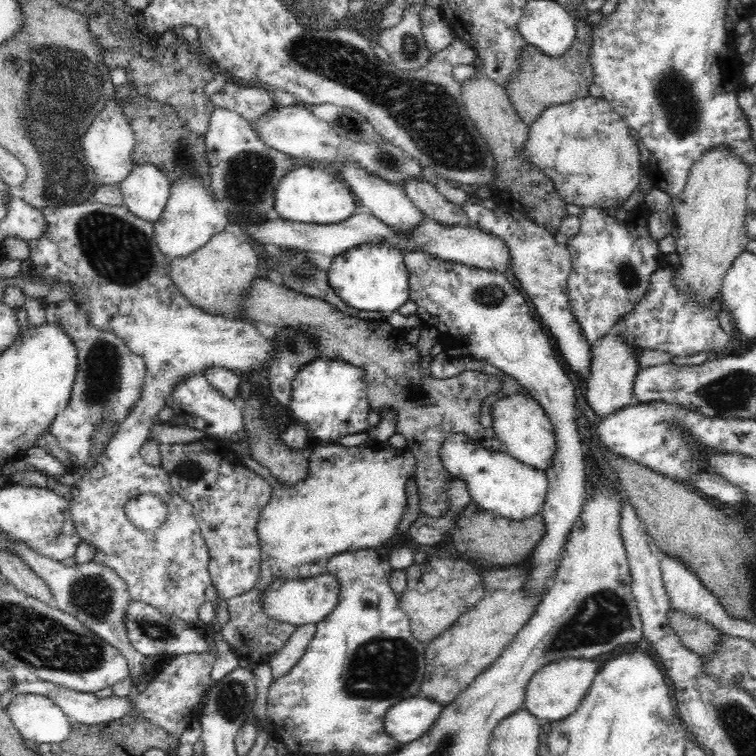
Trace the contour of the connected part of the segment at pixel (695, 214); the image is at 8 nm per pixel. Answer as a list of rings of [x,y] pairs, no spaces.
[[[716,149],[708,150],[708,152],[704,154],[704,156],[701,157],[689,171],[690,174],[687,178],[686,186],[683,188],[683,191],[678,197],[671,198],[669,207],[666,210],[668,217],[673,219],[672,232],[670,232],[670,235],[674,237],[676,250],[680,259],[680,268],[676,270],[676,280],[673,280],[672,272],[672,284],[676,285],[676,289],[680,290],[680,292],[685,292],[685,290],[682,290],[682,286],[688,286],[688,290],[692,290],[692,292],[694,292],[694,298],[696,298],[698,302],[702,302],[702,304],[710,304],[710,300],[712,300],[712,298],[720,297],[718,292],[721,292],[723,278],[726,276],[729,266],[732,266],[732,262],[736,260],[736,256],[740,254],[744,248],[746,248],[746,243],[749,240],[747,229],[745,228],[745,217],[747,214],[748,178],[754,171],[754,168],[742,162],[740,158],[737,158],[736,154],[730,153],[729,150]]]

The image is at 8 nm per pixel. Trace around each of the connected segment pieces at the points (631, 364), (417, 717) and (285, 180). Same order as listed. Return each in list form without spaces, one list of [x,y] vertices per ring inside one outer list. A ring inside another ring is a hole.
[[[618,330],[601,335],[596,346],[592,348],[592,368],[586,382],[586,402],[598,418],[631,404],[633,384],[640,369],[640,349],[642,348],[635,343],[627,342]]]
[[[423,696],[404,698],[388,710],[383,725],[388,736],[403,746],[422,738],[445,707]]]
[[[300,166],[286,173],[276,185],[273,214],[290,222],[306,222],[306,224],[332,225],[348,220],[360,210],[355,195],[338,179],[325,169]]]

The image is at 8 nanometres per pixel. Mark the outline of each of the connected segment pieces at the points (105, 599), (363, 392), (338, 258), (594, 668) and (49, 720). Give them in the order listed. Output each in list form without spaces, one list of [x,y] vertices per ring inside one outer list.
[[[14,539],[14,550],[24,560],[24,563],[40,578],[51,594],[58,601],[58,609],[79,618],[96,637],[108,642],[118,649],[124,658],[127,658],[133,685],[138,686],[145,683],[147,672],[144,666],[145,656],[134,649],[133,643],[128,640],[128,631],[124,625],[126,608],[132,602],[128,597],[128,585],[120,579],[120,575],[112,571],[108,566],[94,563],[92,560],[86,563],[78,563],[75,566],[63,566],[62,562],[54,561],[47,556],[38,554],[35,549],[30,548],[26,542]]]
[[[338,359],[312,360],[296,374],[290,404],[286,408],[290,408],[294,420],[307,426],[310,434],[322,444],[338,443],[340,438],[365,432],[370,426],[366,419],[371,410],[367,399],[367,376],[362,367]]]
[[[364,243],[353,246],[350,250],[330,258],[326,271],[330,286],[336,291],[337,296],[353,309],[376,310],[389,314],[392,311],[398,311],[400,306],[408,303],[410,283],[403,252],[388,243]]]
[[[564,658],[544,665],[534,673],[526,687],[524,706],[540,722],[562,720],[573,714],[584,700],[601,664],[592,658]]]
[[[18,694],[8,704],[7,714],[20,736],[36,744],[60,744],[72,734],[73,723],[46,696]]]

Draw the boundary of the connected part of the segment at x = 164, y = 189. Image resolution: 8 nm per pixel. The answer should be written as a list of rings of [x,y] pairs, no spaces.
[[[135,164],[120,184],[123,204],[134,216],[150,223],[159,222],[168,202],[170,186],[167,175],[159,167]]]

